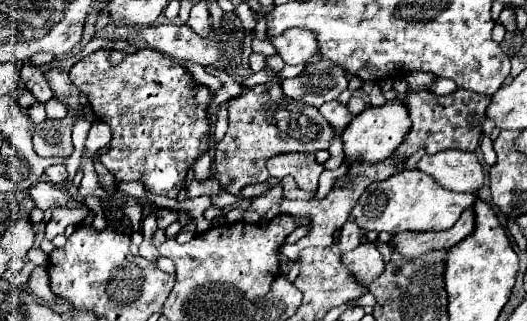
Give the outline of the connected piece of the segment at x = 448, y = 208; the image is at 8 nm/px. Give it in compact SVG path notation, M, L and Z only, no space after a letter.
M419 169L401 171L385 181L373 183L365 189L359 203L355 205L351 217L355 223L365 231L387 231L387 233L401 233L401 231L443 231L451 227L463 209L473 207L477 193L455 193L441 187L431 175Z

